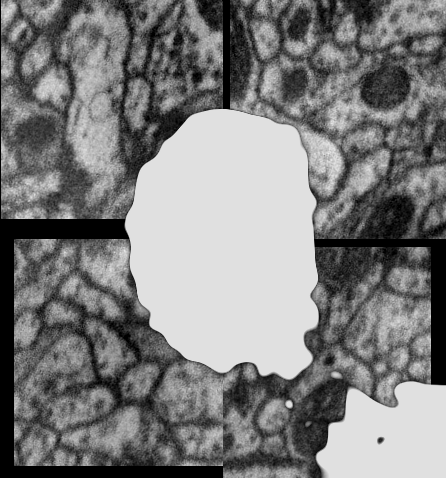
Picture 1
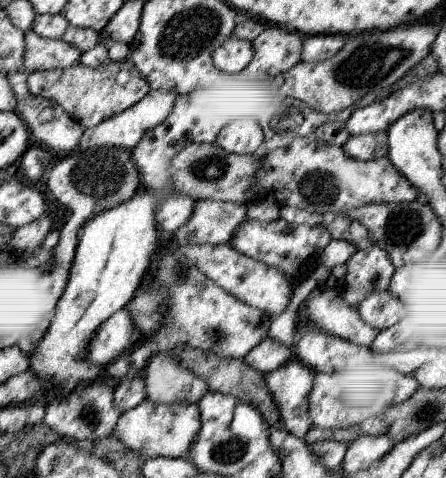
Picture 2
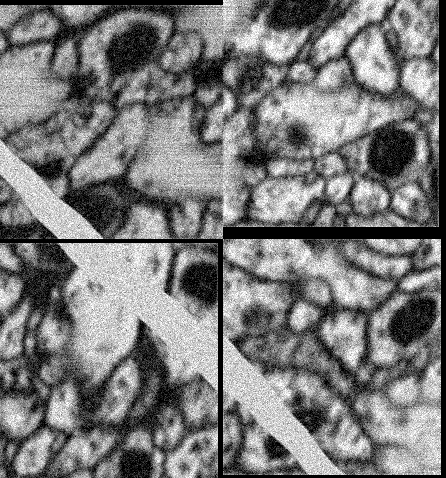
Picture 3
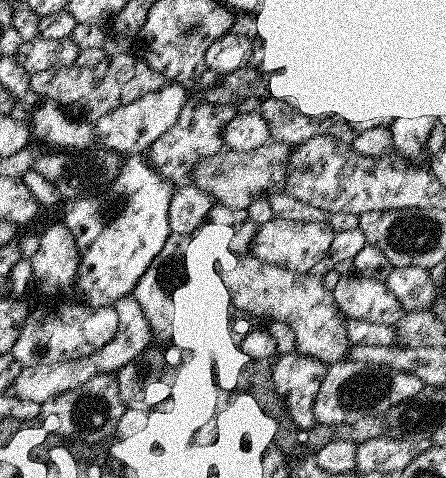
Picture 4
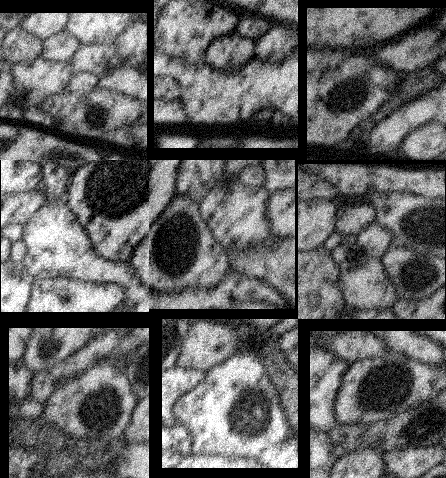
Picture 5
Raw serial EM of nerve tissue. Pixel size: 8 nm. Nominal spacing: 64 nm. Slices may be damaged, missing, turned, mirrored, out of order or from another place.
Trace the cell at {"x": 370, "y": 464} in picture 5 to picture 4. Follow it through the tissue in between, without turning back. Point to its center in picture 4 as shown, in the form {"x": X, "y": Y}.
{"x": 339, "y": 457}

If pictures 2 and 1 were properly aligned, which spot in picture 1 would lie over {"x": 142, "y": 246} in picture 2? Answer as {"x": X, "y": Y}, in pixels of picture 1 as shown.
{"x": 71, "y": 178}

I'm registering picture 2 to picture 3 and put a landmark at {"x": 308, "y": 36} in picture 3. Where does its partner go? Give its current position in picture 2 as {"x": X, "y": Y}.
{"x": 355, "y": 100}

